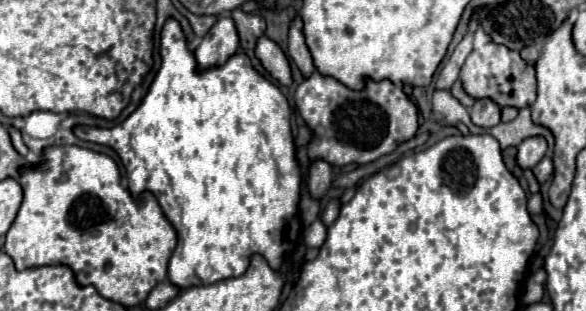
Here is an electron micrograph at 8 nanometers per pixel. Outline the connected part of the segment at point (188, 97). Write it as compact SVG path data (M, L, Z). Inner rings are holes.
M173 18L167 20L167 24L163 26L163 32L161 32L161 68L159 68L147 96L143 98L141 106L125 122L121 122L113 128L91 128L91 126L77 126L75 128L77 138L105 144L121 156L121 162L127 170L129 192L133 194L133 198L141 198L141 194L145 194L145 192L151 192L157 198L163 214L173 224L173 228L177 230L177 236L179 236L177 250L173 252L173 256L169 260L169 282L173 286L177 286L179 290L185 290L191 286L201 286L201 284L215 284L215 282L225 280L225 278L243 276L243 272L249 268L251 256L255 256L255 254L265 256L267 262L271 262L271 268L279 270L287 254L295 250L303 230L302 222L297 214L299 200L301 200L301 172L299 172L299 164L295 158L295 144L293 144L291 126L289 126L287 98L281 94L281 90L275 84L271 84L269 80L265 80L263 76L259 76L255 72L247 54L231 56L223 68L211 68L205 72L197 72L195 66L197 66L195 56L187 48L187 40L181 32L179 22Z

